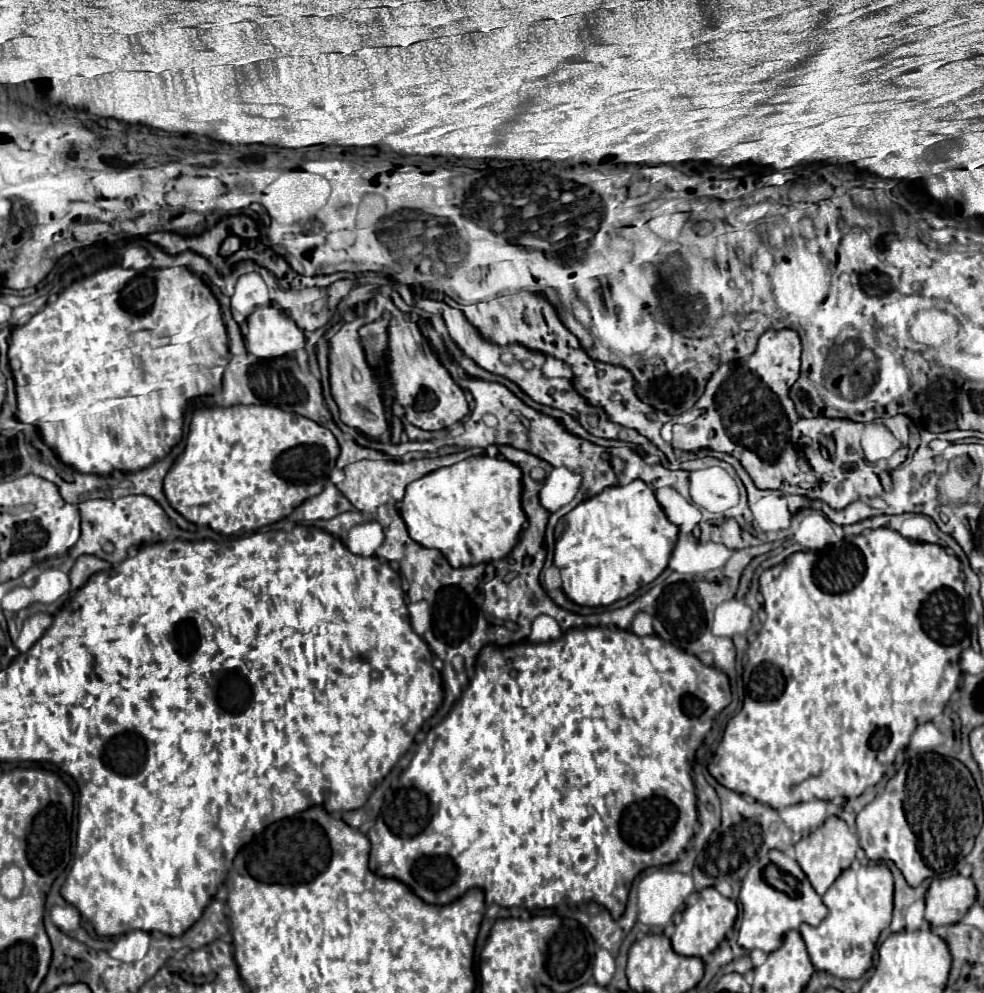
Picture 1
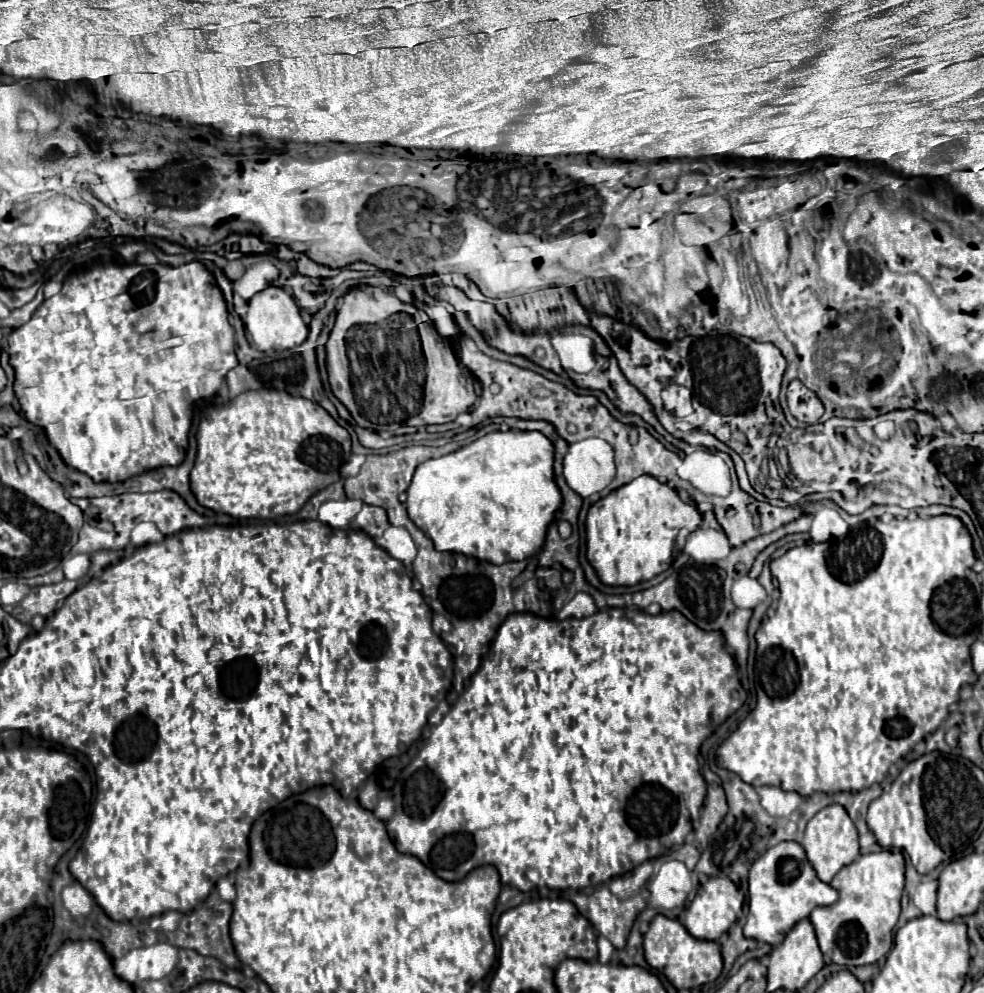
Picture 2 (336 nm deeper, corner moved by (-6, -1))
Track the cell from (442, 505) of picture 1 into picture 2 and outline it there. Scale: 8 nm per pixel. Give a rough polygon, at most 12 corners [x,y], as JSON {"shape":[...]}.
{"shape":[[540,432],[416,468],[408,516],[492,564],[542,548],[562,504]]}

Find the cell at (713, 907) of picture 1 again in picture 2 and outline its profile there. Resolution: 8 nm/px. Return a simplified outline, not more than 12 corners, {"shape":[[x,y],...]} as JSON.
{"shape":[[726,876],[708,878],[690,902],[686,930],[718,940],[744,896]]}

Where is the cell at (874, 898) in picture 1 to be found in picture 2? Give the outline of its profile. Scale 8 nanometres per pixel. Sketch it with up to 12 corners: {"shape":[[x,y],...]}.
{"shape":[[898,850],[858,856],[810,922],[840,966],[892,946],[904,888]]}

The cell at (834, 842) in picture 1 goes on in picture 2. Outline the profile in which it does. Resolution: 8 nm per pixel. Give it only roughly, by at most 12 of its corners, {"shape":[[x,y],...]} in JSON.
{"shape":[[840,804],[822,808],[802,846],[822,882],[858,858],[858,832]]}

